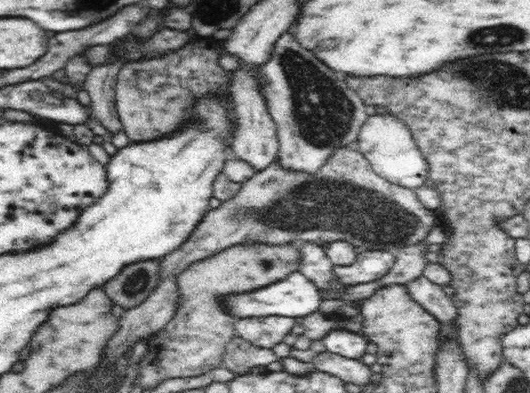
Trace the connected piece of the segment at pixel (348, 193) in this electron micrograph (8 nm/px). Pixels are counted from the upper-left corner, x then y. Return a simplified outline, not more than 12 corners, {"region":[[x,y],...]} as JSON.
{"region":[[355,146],[314,174],[276,161],[206,211],[119,317],[108,358],[174,311],[175,277],[227,247],[424,240],[433,210]]}

